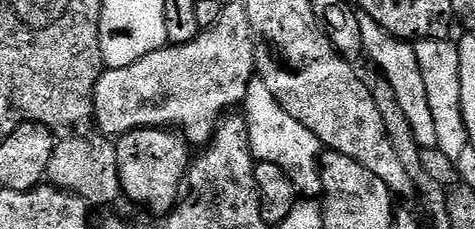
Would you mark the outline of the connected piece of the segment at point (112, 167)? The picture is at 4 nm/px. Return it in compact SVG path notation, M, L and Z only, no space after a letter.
M100 134L58 139L54 143L51 162L47 166L47 180L52 187L60 188L71 196L78 196L90 206L113 204L117 199L120 201L123 193L119 182L116 143Z

